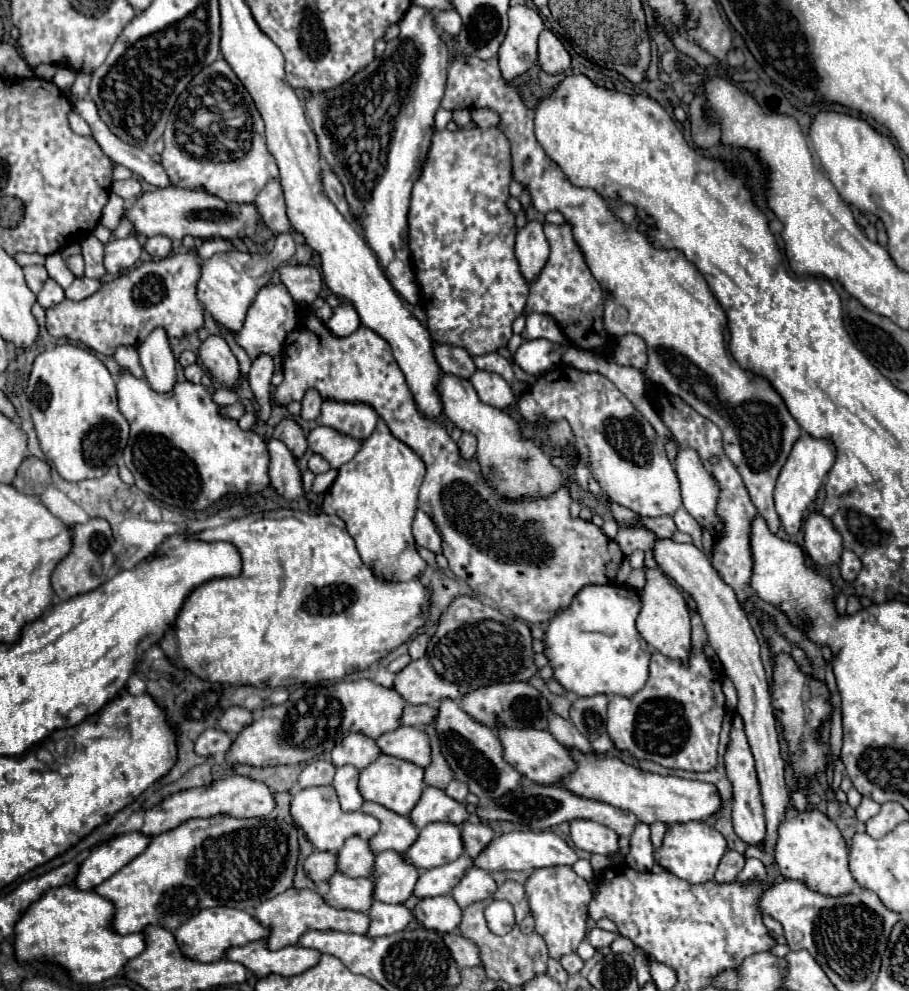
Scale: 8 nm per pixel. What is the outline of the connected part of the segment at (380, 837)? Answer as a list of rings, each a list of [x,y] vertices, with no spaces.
[[[365,802],[361,812],[371,814],[381,822],[381,830],[369,840],[369,848],[373,854],[379,854],[383,850],[405,852],[415,842],[417,828],[409,822],[407,816],[399,816],[375,802]]]

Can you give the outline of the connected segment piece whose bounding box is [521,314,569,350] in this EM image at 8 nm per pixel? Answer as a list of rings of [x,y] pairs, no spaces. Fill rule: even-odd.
[[[531,314],[527,316],[527,324],[525,330],[521,334],[525,340],[535,340],[535,338],[545,338],[549,342],[559,342],[563,346],[563,350],[567,350],[567,342],[565,342],[565,334],[563,330],[557,326],[557,322],[547,316],[547,314]]]

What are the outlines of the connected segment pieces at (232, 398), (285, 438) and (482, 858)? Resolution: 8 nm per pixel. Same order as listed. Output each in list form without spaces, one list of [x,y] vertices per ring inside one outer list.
[[[218,388],[212,392],[212,399],[219,405],[231,405],[237,401],[238,395],[234,390]]]
[[[283,418],[275,430],[273,430],[273,438],[275,440],[281,440],[295,458],[301,458],[307,450],[307,440],[305,440],[305,434],[301,430],[301,426],[293,420],[293,418]]]
[[[551,830],[545,832],[509,832],[495,836],[481,852],[473,858],[475,868],[483,868],[485,872],[503,872],[503,870],[529,870],[529,868],[545,868],[545,866],[571,866],[577,860],[573,848]]]

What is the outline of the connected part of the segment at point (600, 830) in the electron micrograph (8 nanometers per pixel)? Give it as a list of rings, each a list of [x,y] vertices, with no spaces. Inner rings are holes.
[[[573,820],[571,822],[571,840],[575,848],[591,854],[619,856],[619,834],[611,828],[591,822],[591,820]]]

